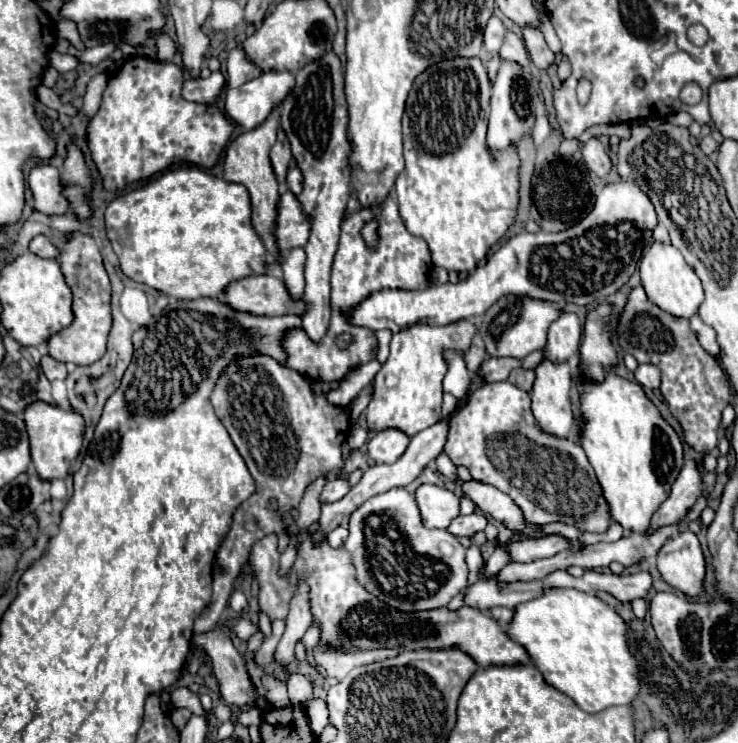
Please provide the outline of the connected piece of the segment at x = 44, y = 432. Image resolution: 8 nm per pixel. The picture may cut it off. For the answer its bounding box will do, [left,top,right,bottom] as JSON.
[25,402,85,480]

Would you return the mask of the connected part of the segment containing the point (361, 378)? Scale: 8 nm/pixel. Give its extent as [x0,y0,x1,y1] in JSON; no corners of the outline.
[341,358,381,404]

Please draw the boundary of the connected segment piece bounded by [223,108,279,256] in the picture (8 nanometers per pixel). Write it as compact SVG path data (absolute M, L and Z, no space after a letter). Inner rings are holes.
M275 108L269 114L269 118L261 126L257 126L253 132L243 132L235 140L231 140L225 148L225 160L223 160L223 180L243 184L249 190L251 224L253 224L255 232L259 234L259 238L263 240L265 248L273 256L279 256L279 250L277 250L275 238L273 238L273 224L275 224L275 216L277 216L275 208L277 208L279 192L277 192L277 180L275 180L275 174L271 168L271 162L269 162L269 150L275 144L277 128L279 128L279 108Z

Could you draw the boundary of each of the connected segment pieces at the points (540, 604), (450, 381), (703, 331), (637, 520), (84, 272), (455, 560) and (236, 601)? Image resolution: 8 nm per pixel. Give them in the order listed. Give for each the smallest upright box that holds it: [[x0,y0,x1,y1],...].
[[507,588,639,712],[443,352,471,404],[689,314,719,356],[573,370,683,532],[47,232,111,364],[345,488,467,612],[229,589,248,613]]

